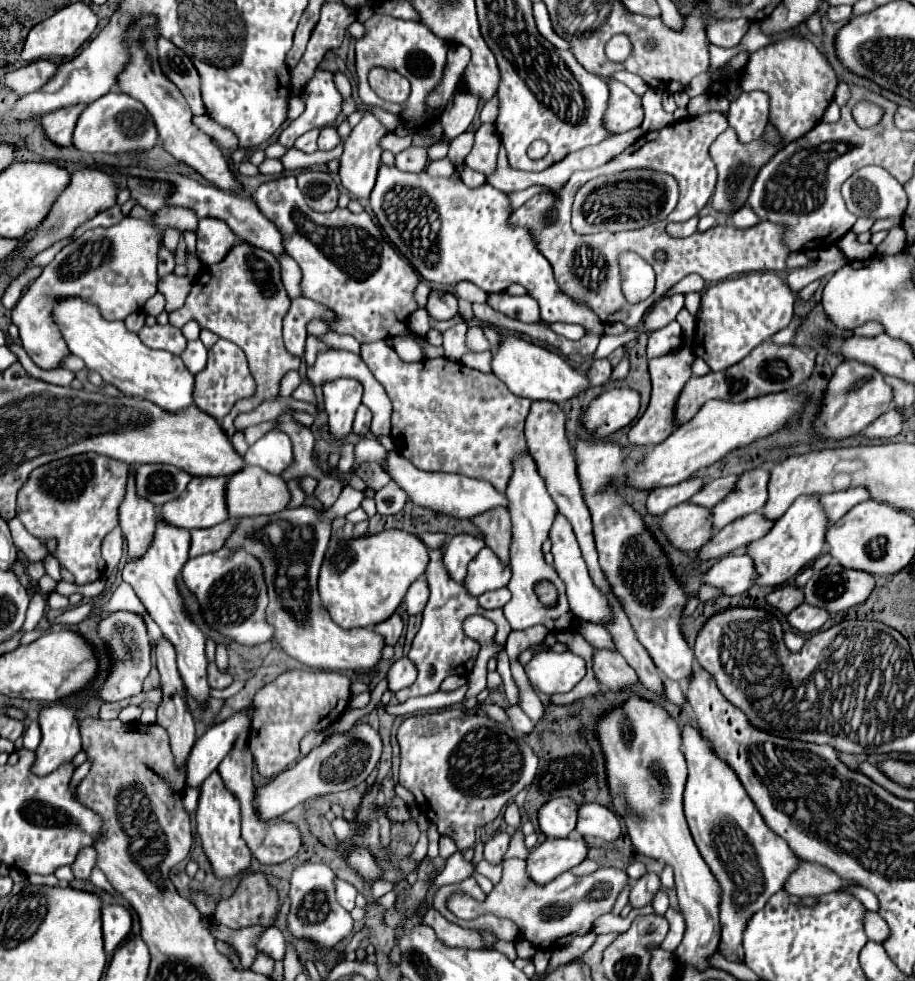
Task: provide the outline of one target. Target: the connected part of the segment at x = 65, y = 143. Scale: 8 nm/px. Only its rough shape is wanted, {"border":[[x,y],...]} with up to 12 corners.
{"border":[[85,105],[41,117],[41,129],[57,147],[69,147]]}

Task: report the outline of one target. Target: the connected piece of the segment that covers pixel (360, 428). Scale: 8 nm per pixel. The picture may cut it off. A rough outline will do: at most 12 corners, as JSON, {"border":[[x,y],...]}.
{"border":[[359,405],[353,433],[363,437],[371,427],[369,407]]}

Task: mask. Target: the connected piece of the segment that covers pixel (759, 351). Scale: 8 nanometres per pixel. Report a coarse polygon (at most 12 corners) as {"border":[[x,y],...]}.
{"border":[[757,345],[743,361],[691,377],[677,425],[709,399],[747,401],[793,391],[815,371],[795,345]]}

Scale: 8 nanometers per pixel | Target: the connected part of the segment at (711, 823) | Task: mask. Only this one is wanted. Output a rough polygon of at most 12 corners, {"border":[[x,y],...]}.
{"border":[[691,725],[685,817],[721,885],[719,953],[797,857]]}

